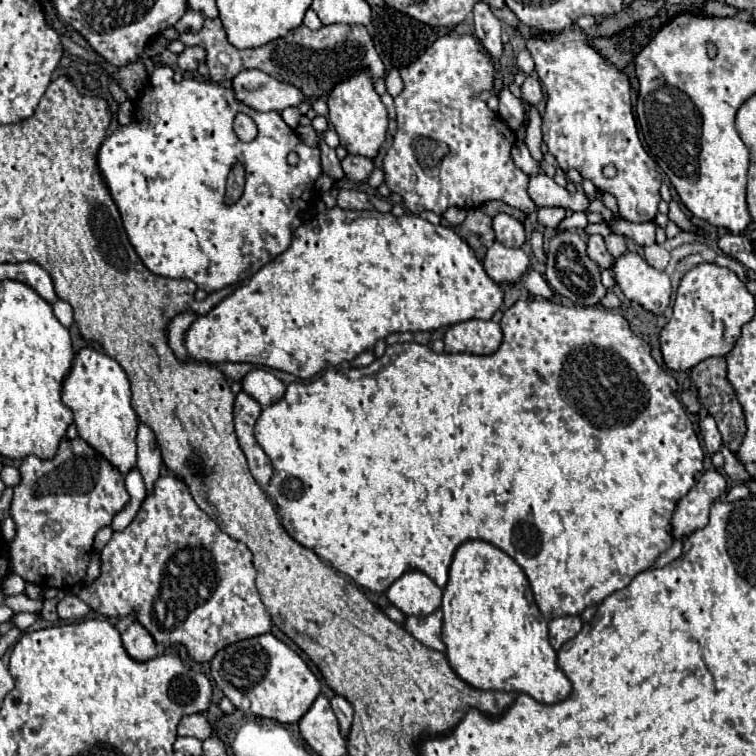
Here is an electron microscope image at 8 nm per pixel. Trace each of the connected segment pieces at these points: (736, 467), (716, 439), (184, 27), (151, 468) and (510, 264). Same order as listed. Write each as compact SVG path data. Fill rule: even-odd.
M723 446L721 448L721 454L723 454L723 458L725 458L725 474L733 480L733 482L747 482L747 480L751 480L751 476L747 474L747 470L743 468L743 464L735 458L735 456L729 456L729 448L727 446Z
M707 416L707 418L701 420L699 426L701 426L701 434L703 434L703 440L705 440L707 452L709 452L709 454L719 452L719 448L721 448L721 434L719 434L719 430L717 430L715 420L713 420L711 416Z
M187 10L187 12L183 14L183 18L175 24L175 28L177 28L179 32L187 32L187 30L195 32L195 30L199 30L201 26L203 26L203 16L197 14L197 12L193 12L193 10Z
M139 424L139 432L137 432L137 470L143 476L147 496L153 494L153 486L161 470L161 452L155 442L153 430L147 428L145 424Z
M495 240L483 258L483 266L495 282L515 282L527 272L529 256L521 248L507 248Z

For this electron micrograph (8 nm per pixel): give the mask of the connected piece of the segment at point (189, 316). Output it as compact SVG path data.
M183 312L183 314L179 314L179 316L173 318L171 328L169 328L169 346L173 348L173 352L177 354L179 360L187 360L187 358L189 358L183 340L185 340L187 328L189 328L189 326L193 324L193 320L195 320L193 316L195 316L193 312Z

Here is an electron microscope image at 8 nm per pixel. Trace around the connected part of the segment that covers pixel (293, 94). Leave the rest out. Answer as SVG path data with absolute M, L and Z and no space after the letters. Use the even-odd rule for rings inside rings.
M243 70L233 78L235 96L259 112L281 112L287 106L299 106L305 94L295 86L279 82L261 70Z

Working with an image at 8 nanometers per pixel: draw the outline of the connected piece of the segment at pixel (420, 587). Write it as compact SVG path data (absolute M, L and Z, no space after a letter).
M405 572L399 580L395 580L387 598L393 606L397 606L407 616L427 616L441 606L443 590L423 572Z

